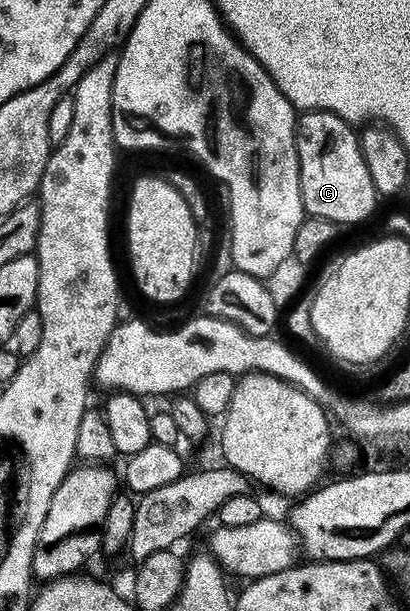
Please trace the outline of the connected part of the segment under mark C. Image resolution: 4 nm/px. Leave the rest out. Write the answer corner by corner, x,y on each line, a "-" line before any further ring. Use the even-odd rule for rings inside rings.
309,110
298,115
295,123
295,143
299,153
299,183
303,197
303,209
312,218
324,218
336,224
351,226
363,222
375,210
377,195
373,180
369,180
369,168
365,168
365,156
361,156
359,134
352,123
341,116
324,110

